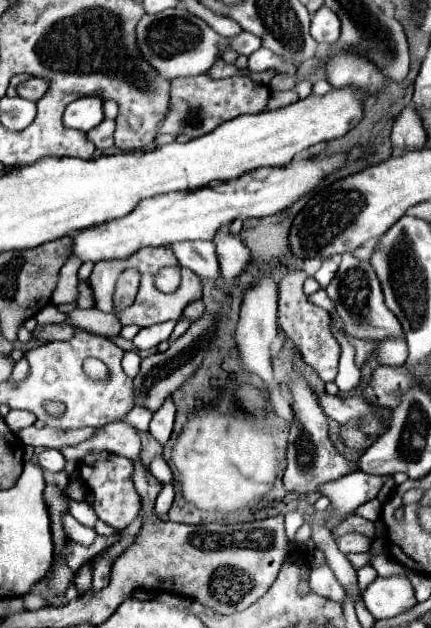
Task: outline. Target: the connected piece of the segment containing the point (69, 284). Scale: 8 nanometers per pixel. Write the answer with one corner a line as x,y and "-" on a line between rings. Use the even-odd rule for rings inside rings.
71,257
67,259
67,263
63,265
61,273
59,273
59,281
57,281
57,287
51,295
51,303
59,305
59,303
71,303
71,301
77,301
77,271
79,271
81,263
79,261
73,261

